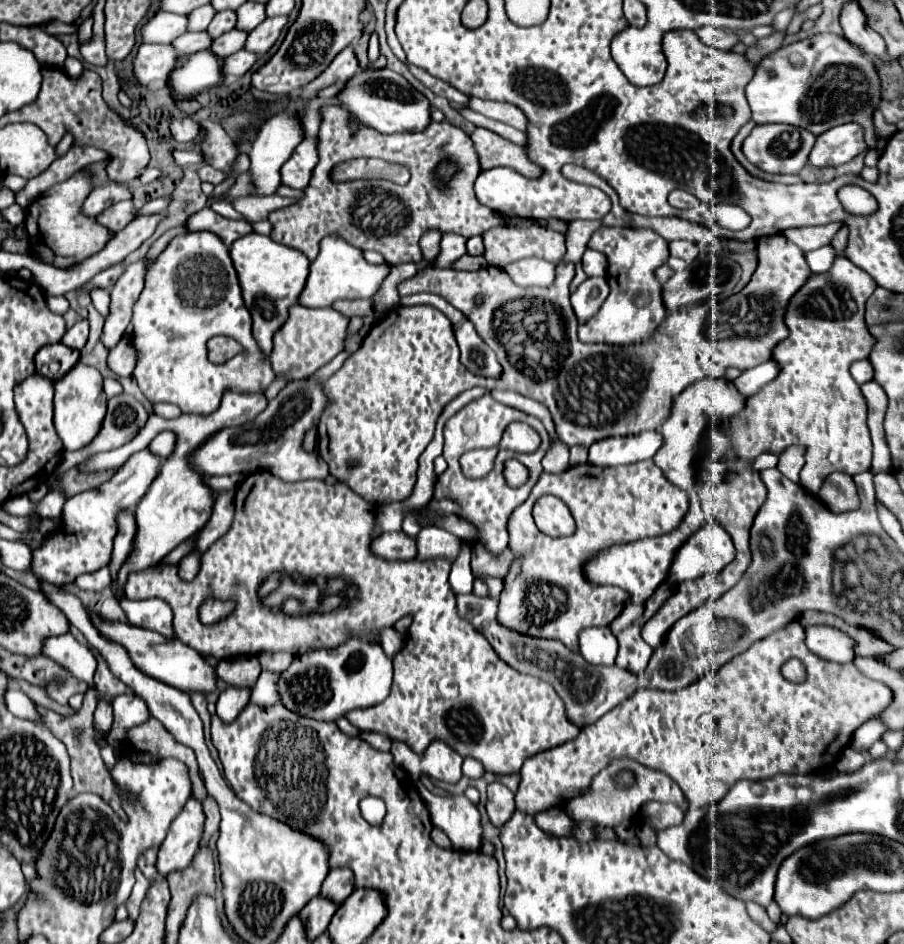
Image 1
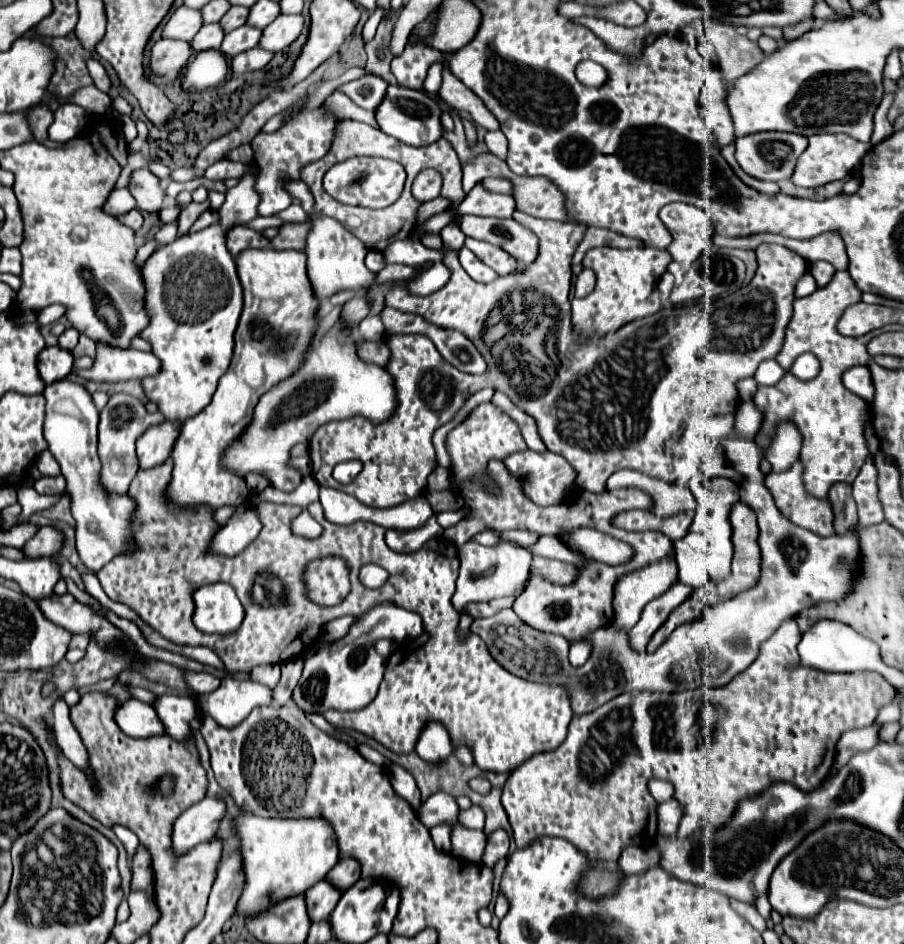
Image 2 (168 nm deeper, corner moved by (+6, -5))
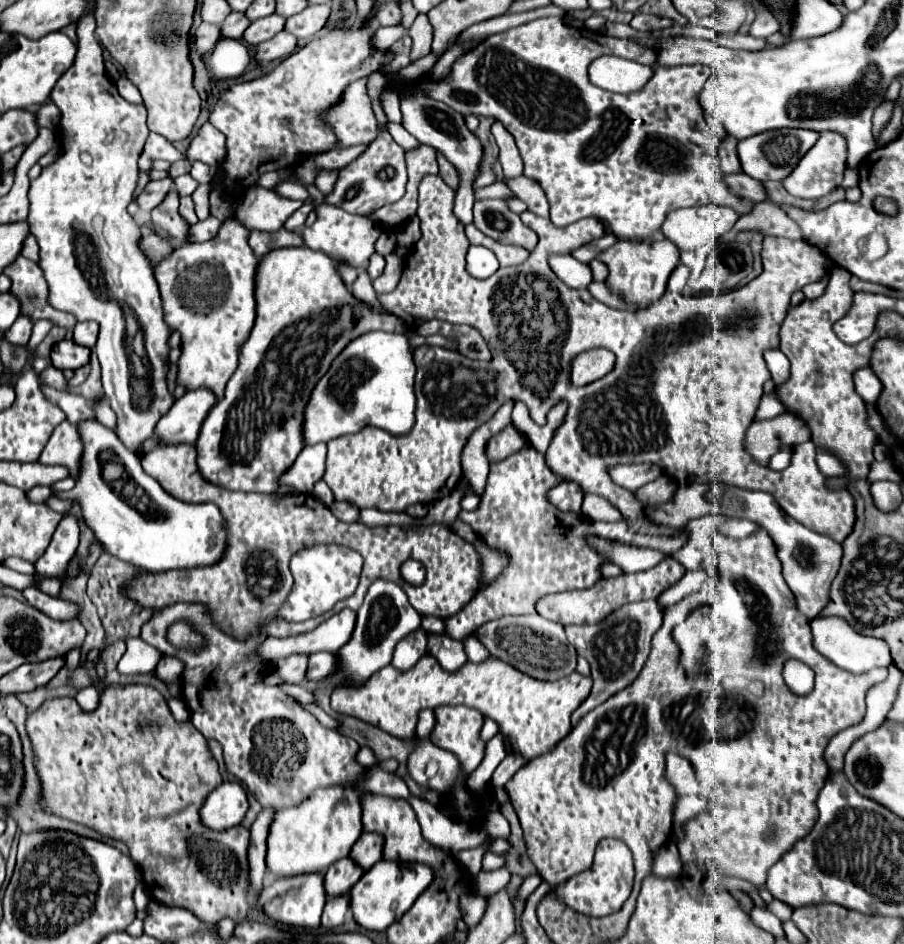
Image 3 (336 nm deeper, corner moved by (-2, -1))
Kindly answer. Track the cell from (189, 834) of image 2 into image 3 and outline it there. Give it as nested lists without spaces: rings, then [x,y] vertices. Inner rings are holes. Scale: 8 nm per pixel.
[[[223,781],[213,793],[209,793],[201,807],[201,817],[207,827],[217,831],[235,827],[247,813],[247,793],[237,781]]]

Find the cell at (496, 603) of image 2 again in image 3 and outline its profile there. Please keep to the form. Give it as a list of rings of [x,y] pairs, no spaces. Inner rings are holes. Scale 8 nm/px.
[[[523,447],[503,461],[493,461],[487,489],[481,495],[481,505],[477,511],[461,511],[461,519],[473,527],[477,537],[491,549],[499,549],[509,557],[505,571],[491,581],[453,617],[445,619],[447,635],[453,639],[465,639],[477,631],[483,623],[501,619],[505,615],[531,615],[537,613],[535,605],[541,597],[549,593],[573,591],[593,587],[601,579],[601,567],[609,563],[595,547],[587,543],[589,535],[599,539],[609,539],[625,543],[631,547],[651,547],[671,555],[685,541],[683,535],[677,537],[647,537],[633,535],[623,521],[603,523],[589,521],[579,513],[563,513],[549,507],[545,495],[555,487],[559,479],[545,465],[545,455],[537,455],[531,447]],[[539,479],[547,479],[539,485]]]

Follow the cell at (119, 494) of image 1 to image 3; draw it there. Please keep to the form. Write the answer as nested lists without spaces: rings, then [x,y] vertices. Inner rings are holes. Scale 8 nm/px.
[[[207,387],[187,391],[157,423],[157,437],[163,445],[193,443],[199,435],[205,415],[215,403],[217,395],[213,395],[213,391]]]

